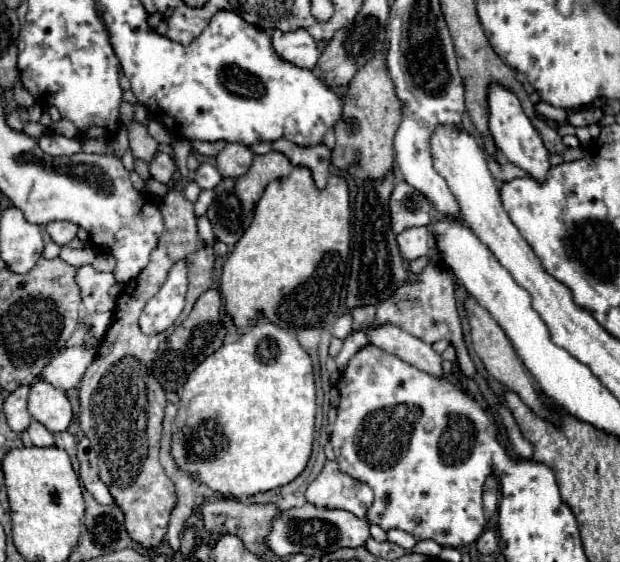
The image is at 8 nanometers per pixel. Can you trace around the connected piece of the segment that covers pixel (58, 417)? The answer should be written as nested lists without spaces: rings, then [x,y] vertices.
[[[46,380],[36,382],[30,388],[28,412],[34,420],[44,424],[50,432],[64,432],[72,422],[72,404],[66,392],[54,388]]]

